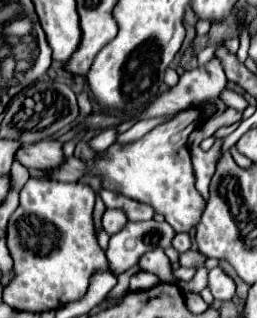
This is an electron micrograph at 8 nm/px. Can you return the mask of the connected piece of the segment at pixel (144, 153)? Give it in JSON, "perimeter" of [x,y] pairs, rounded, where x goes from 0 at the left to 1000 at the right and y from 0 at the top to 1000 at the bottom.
{"perimeter":[[[770,340],[716,346],[654,390],[607,396],[560,434],[514,453],[444,447],[428,465],[374,478],[358,503],[272,491],[233,528],[195,535],[195,560],[233,572],[311,572],[327,553],[381,553],[405,597],[436,597],[576,642],[607,667],[638,673],[646,698],[685,730],[739,730],[763,717],[763,698],[778,698],[778,679],[802,654],[802,629],[763,597],[763,553],[724,459],[724,434],[770,384],[786,384],[786,352]]]}

